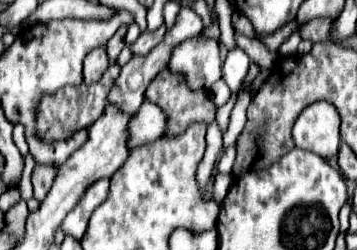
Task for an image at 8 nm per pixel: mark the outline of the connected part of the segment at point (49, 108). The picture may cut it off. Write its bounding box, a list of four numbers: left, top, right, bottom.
[38,64,120,142]

